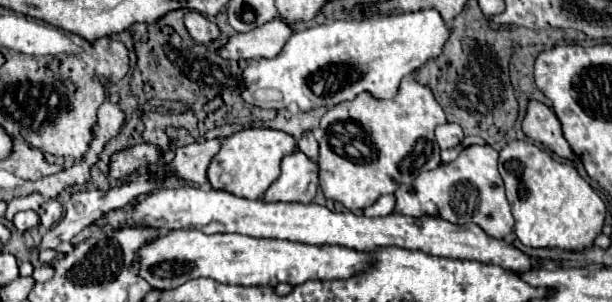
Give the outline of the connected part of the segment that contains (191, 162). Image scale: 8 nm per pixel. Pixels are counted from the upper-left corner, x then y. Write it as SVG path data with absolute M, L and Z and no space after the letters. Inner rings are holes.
M210 139L210 141L198 141L192 145L180 147L168 171L178 179L186 179L208 189L210 183L206 177L206 169L212 157L220 151L220 145L222 145L222 139Z

